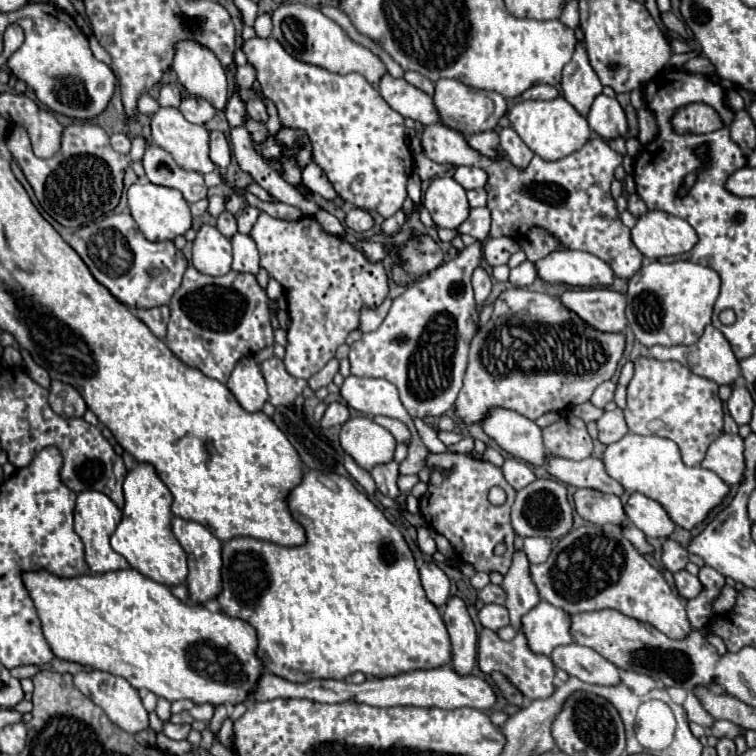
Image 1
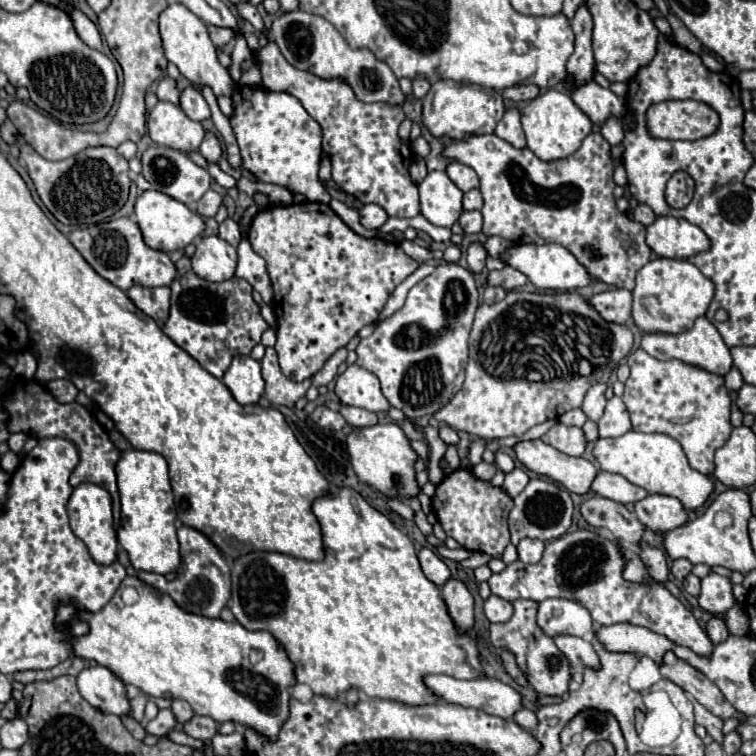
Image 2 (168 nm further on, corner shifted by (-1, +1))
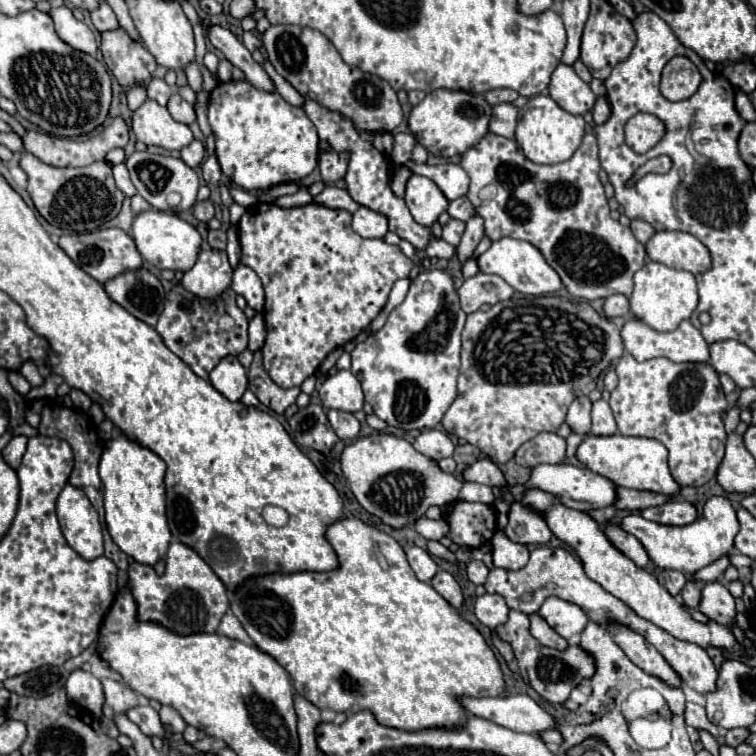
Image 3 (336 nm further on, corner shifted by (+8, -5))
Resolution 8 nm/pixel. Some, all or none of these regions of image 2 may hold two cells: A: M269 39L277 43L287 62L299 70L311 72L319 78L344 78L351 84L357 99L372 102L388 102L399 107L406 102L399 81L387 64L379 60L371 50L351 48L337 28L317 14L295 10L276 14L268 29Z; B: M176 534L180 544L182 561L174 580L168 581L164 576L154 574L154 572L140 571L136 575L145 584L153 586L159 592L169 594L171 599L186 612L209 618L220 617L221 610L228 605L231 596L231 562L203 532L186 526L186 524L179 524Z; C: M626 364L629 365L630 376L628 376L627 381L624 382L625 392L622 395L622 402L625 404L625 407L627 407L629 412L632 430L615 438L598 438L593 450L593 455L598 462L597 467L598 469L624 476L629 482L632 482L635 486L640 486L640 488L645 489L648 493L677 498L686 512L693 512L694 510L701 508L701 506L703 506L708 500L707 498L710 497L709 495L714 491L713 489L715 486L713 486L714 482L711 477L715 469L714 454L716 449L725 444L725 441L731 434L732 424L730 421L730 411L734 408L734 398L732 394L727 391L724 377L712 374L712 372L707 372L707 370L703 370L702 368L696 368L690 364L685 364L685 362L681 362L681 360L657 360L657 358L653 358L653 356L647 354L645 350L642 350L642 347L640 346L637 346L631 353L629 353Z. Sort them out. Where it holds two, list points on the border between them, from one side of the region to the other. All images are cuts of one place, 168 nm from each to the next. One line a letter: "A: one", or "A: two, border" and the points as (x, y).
A: one
B: one
C: two, border (632, 430), (660, 432), (670, 435), (680, 445), (688, 463), (698, 471), (710, 476)

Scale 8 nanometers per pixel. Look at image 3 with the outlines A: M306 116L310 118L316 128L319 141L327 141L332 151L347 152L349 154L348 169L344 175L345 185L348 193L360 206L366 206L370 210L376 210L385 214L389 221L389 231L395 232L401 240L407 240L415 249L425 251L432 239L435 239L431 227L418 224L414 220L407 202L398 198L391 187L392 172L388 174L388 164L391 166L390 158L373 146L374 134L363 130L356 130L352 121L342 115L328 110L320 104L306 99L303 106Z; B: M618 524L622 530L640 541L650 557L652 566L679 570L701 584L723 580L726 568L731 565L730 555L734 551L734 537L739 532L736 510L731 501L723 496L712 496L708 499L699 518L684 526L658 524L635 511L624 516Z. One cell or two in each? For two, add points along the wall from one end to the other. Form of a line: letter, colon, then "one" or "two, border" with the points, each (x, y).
A: one
B: two, border (729, 555), (725, 554), (714, 559), (690, 576)

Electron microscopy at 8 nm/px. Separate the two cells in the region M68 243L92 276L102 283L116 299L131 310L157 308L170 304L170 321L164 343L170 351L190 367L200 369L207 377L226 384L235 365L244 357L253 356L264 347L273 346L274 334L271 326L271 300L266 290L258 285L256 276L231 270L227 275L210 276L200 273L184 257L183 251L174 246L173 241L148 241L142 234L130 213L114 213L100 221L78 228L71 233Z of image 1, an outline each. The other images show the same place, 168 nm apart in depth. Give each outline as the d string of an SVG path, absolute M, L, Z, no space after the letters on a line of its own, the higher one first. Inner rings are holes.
M130 213L108 215L71 234L68 243L88 266L92 276L131 310L170 304L188 268L189 261L173 241L148 241Z
M189 263L180 287L171 297L170 321L167 321L164 343L186 365L200 369L207 377L226 384L239 359L253 356L257 351L273 346L275 343L270 323L272 312L269 306L271 300L268 298L266 290L258 284L256 276L251 273L239 273L231 270L227 275L210 276L200 273Z

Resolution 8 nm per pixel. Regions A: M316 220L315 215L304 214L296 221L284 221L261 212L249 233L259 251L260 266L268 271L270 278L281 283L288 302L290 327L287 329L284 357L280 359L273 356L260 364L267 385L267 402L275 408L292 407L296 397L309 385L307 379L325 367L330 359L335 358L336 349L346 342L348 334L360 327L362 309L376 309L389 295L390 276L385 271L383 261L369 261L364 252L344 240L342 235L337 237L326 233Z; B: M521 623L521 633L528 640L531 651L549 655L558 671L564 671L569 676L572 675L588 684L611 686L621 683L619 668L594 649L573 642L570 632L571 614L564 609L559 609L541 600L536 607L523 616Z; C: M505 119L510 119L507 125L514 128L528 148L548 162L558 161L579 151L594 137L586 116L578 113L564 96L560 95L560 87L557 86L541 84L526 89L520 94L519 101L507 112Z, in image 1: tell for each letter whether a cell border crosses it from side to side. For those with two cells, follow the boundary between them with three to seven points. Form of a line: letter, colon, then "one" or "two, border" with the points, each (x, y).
A: two, border (283, 359), (282, 362), (285, 368), (293, 376), (306, 380)
B: two, border (573, 642), (559, 644), (550, 655)
C: two, border (560, 95), (549, 99), (520, 99)

